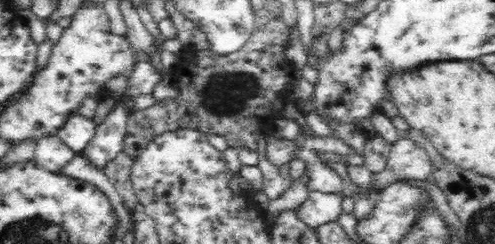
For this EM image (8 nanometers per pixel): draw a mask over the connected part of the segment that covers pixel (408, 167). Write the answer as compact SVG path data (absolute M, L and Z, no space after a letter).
M402 136L392 143L386 169L374 177L372 188L381 191L397 180L426 180L430 176L431 159L426 150Z

